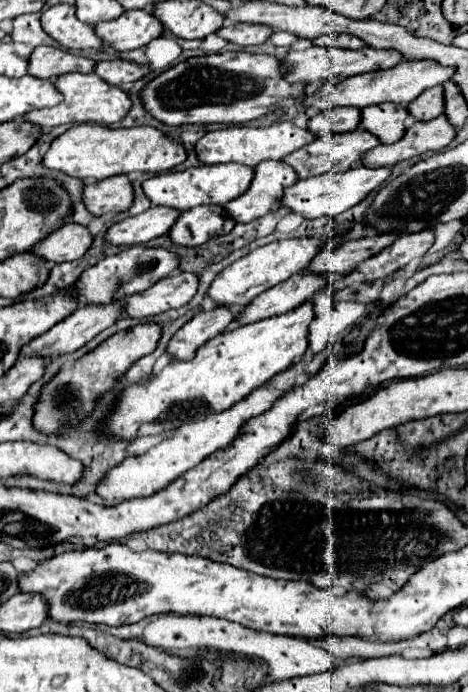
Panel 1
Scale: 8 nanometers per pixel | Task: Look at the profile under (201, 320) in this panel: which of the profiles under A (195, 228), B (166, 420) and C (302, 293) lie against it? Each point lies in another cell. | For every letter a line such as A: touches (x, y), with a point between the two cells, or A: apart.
A: apart
B: touches (202, 346)
C: touches (234, 319)

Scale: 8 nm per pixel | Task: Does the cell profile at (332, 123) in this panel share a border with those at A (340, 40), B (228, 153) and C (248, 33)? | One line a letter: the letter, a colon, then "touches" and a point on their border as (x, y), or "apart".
A: apart
B: touches (311, 132)
C: apart

